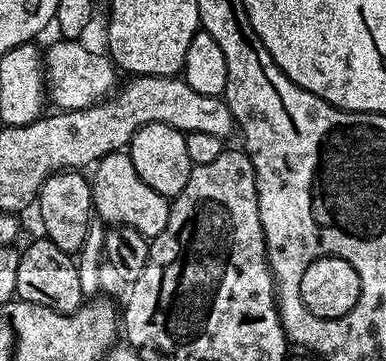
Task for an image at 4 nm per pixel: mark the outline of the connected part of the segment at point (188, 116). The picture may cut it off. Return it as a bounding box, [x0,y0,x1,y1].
[26,75,234,176]

